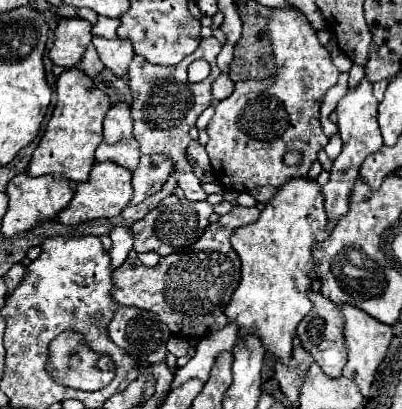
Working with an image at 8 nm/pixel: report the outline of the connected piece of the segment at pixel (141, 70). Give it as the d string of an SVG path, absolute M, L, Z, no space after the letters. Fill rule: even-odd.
M210 36L210 38L202 38L198 50L176 66L162 68L162 66L150 64L150 62L144 62L144 58L134 58L130 72L128 72L130 88L134 94L134 102L130 108L132 118L134 118L134 138L140 142L142 154L168 154L174 160L178 186L184 190L186 200L190 200L190 202L208 200L208 194L204 192L200 180L194 176L192 166L188 164L188 160L184 156L184 150L192 142L190 128L214 100L212 82L220 76L220 68L216 66L216 56L220 50L222 50L220 42L214 36ZM198 58L206 58L208 64L212 66L212 72L204 82L190 84L186 78L186 70L188 70L188 64Z

